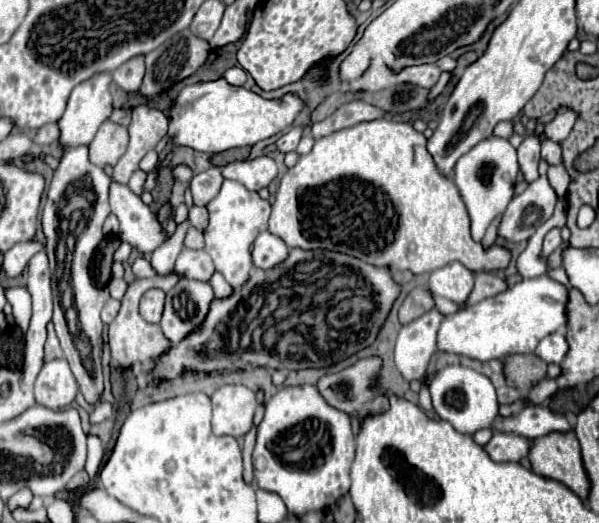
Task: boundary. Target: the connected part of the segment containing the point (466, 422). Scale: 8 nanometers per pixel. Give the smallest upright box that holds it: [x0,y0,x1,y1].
[430,365,498,435]

